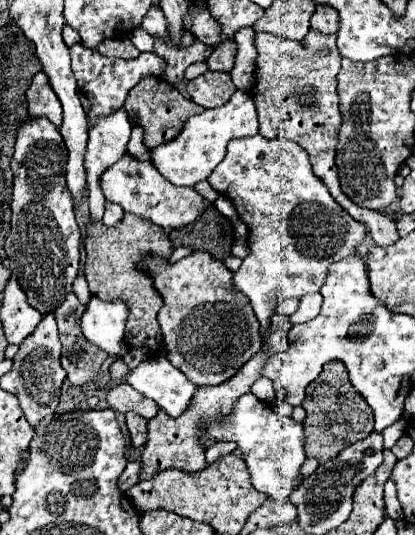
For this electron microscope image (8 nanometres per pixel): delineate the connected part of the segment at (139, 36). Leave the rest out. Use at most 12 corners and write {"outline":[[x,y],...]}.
{"outline":[[141,27],[129,33],[139,51],[153,51],[155,39]]}

